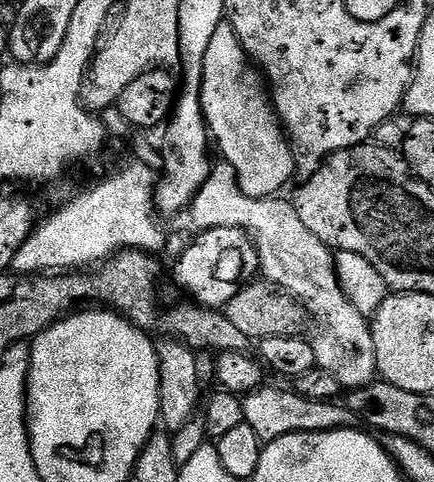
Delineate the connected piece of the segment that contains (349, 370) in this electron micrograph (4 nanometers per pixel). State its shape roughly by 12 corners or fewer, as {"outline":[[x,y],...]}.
{"outline":[[212,164],[187,215],[253,238],[260,274],[317,322],[317,366],[343,389],[378,378],[370,320],[332,250],[285,197]]}

